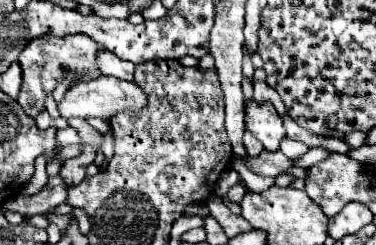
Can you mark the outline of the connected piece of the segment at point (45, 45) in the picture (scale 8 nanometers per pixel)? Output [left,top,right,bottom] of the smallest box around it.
[18,34,102,118]

